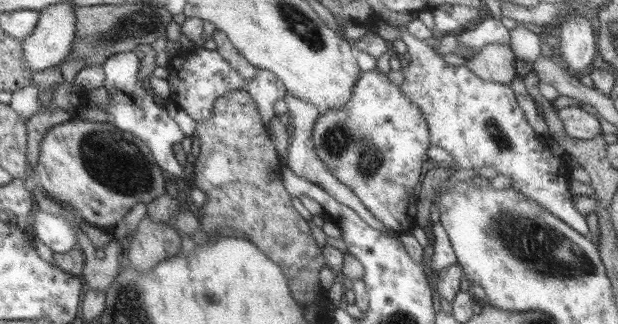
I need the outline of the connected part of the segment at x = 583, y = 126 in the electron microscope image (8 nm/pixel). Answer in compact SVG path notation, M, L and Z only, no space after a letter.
M580 107L560 108L557 113L565 126L565 131L574 138L593 139L602 131L598 118Z

